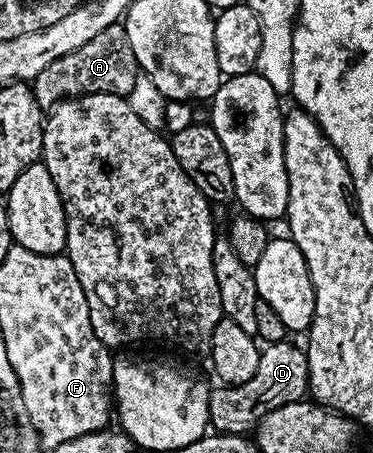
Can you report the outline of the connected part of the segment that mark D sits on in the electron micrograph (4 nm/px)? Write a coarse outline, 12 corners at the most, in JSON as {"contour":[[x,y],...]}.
{"contour":[[266,344],[242,385],[209,395],[217,433],[245,435],[275,407],[302,400],[309,358]]}

